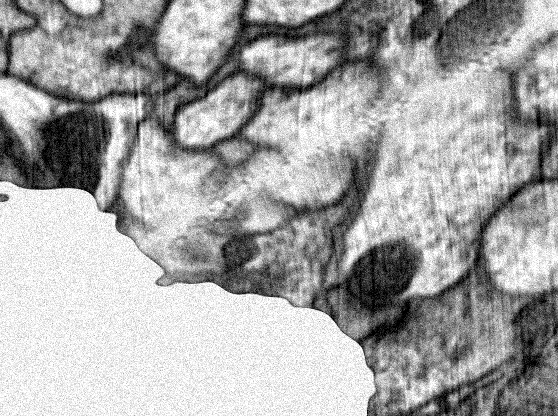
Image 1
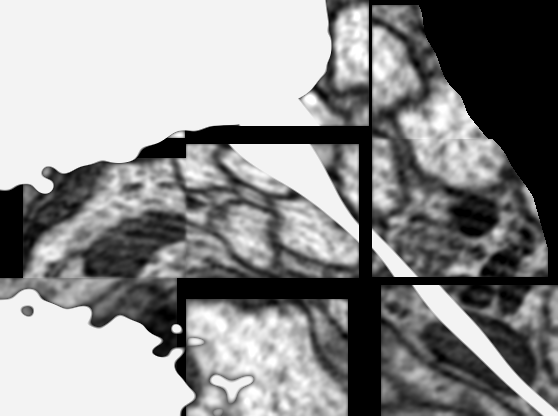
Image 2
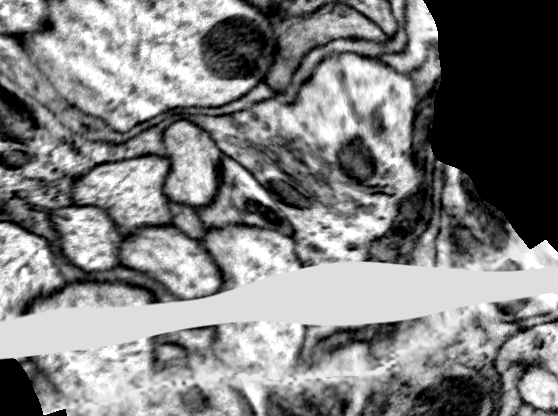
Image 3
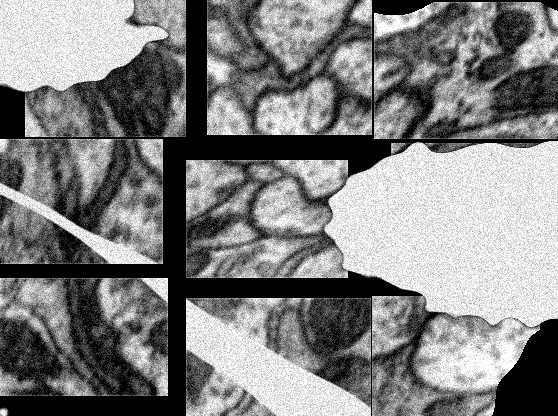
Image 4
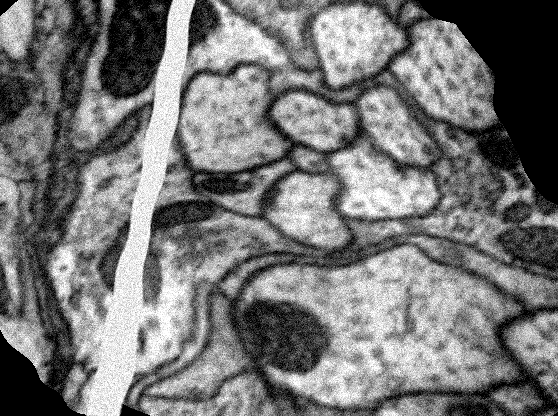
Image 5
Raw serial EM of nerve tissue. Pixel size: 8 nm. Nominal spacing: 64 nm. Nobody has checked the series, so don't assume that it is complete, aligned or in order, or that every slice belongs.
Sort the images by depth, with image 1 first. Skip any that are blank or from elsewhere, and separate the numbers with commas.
1, 4, 3, 5, 2

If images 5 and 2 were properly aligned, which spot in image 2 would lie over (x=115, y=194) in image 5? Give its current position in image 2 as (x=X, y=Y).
(x=136, y=200)

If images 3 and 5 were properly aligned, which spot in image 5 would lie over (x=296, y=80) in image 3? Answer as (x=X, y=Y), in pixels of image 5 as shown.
(x=214, y=313)

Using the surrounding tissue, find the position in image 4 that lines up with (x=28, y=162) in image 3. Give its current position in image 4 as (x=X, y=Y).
(x=473, y=80)

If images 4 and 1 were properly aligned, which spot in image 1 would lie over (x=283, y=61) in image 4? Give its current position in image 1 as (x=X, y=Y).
(x=190, y=74)

